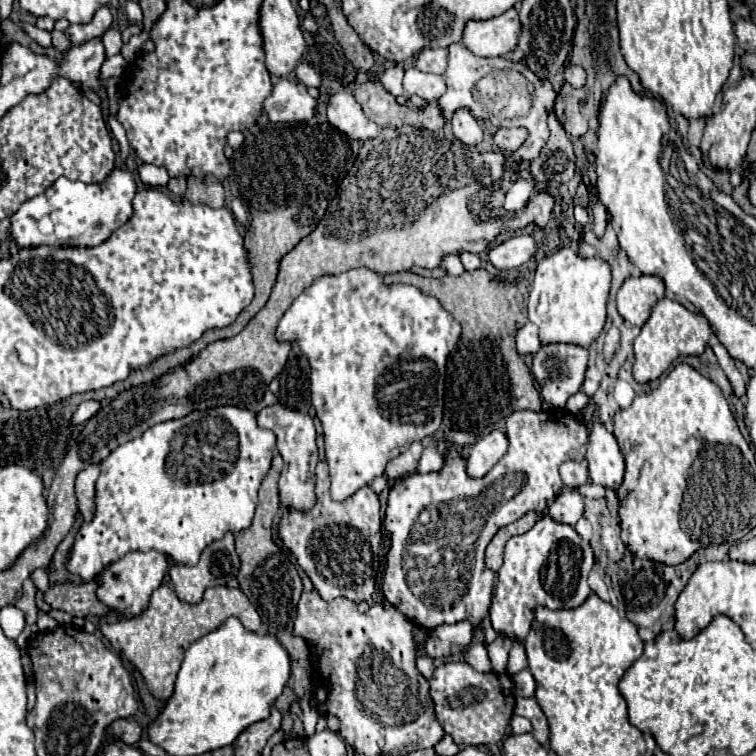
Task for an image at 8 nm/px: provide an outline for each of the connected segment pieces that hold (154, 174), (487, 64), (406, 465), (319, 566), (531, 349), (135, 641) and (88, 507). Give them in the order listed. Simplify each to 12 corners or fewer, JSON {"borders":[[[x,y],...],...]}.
{"borders":[[[143,164],[137,170],[145,186],[165,186],[169,174],[161,166]],[[463,44],[448,48],[445,116],[459,108],[491,124],[471,90],[479,78],[507,62],[481,58]],[[421,442],[393,458],[385,470],[395,480],[417,470],[423,452]],[[365,486],[285,510],[279,538],[323,600],[371,600],[381,506]],[[527,322],[517,332],[521,356],[539,352],[539,328]],[[159,586],[139,618],[103,624],[115,652],[169,700],[185,650],[229,616],[251,632],[257,610],[239,588],[181,602]],[[89,464],[75,478],[77,508],[93,518],[99,464]]]}

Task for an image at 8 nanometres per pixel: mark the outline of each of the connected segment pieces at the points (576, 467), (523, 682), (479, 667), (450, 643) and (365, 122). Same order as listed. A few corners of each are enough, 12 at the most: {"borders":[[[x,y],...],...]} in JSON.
{"borders":[[[569,460],[561,464],[567,488],[587,482],[585,462]],[[527,668],[513,674],[517,696],[531,698],[535,680]],[[471,644],[465,662],[477,672],[491,672],[485,644]],[[469,620],[443,624],[425,642],[431,658],[463,652],[475,640]],[[347,90],[327,104],[327,118],[351,140],[379,134]]]}

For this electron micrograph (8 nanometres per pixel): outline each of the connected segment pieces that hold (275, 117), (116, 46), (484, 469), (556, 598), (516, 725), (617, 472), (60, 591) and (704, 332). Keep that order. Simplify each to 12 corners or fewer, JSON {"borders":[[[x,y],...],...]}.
{"borders":[[[279,78],[263,108],[271,122],[303,122],[317,100],[299,80]],[[109,28],[101,36],[107,56],[119,54],[121,32]],[[489,432],[467,454],[467,472],[485,476],[507,452],[503,432]],[[543,516],[513,536],[493,628],[525,640],[533,608],[577,608],[593,550]],[[523,716],[511,718],[515,734],[531,732],[531,722]],[[599,420],[589,434],[587,462],[595,484],[619,488],[625,462],[615,436]],[[97,582],[53,586],[45,592],[51,608],[71,616],[105,616]],[[659,300],[635,338],[635,380],[657,380],[679,356],[701,356],[711,328]]]}

